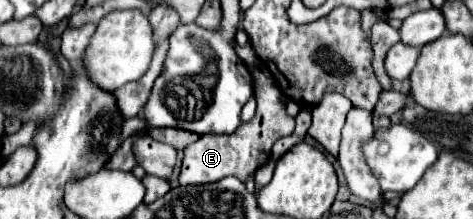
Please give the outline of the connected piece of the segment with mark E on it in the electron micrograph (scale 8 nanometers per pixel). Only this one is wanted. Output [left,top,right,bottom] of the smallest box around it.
[179,67,295,185]

